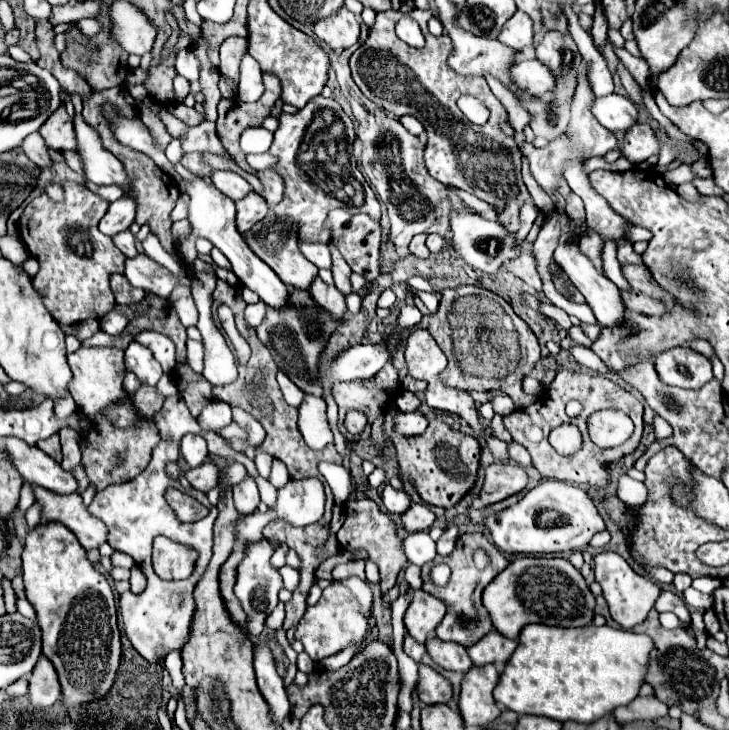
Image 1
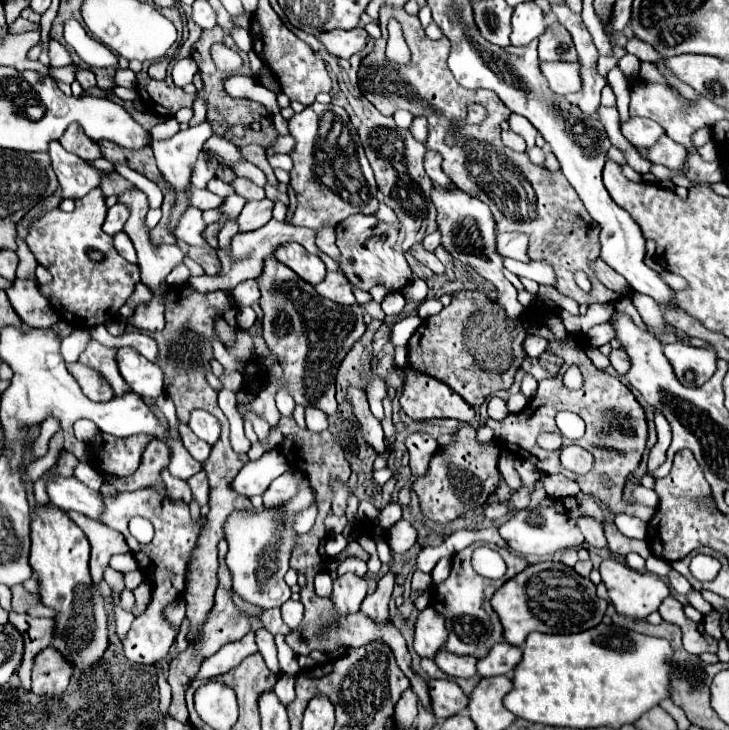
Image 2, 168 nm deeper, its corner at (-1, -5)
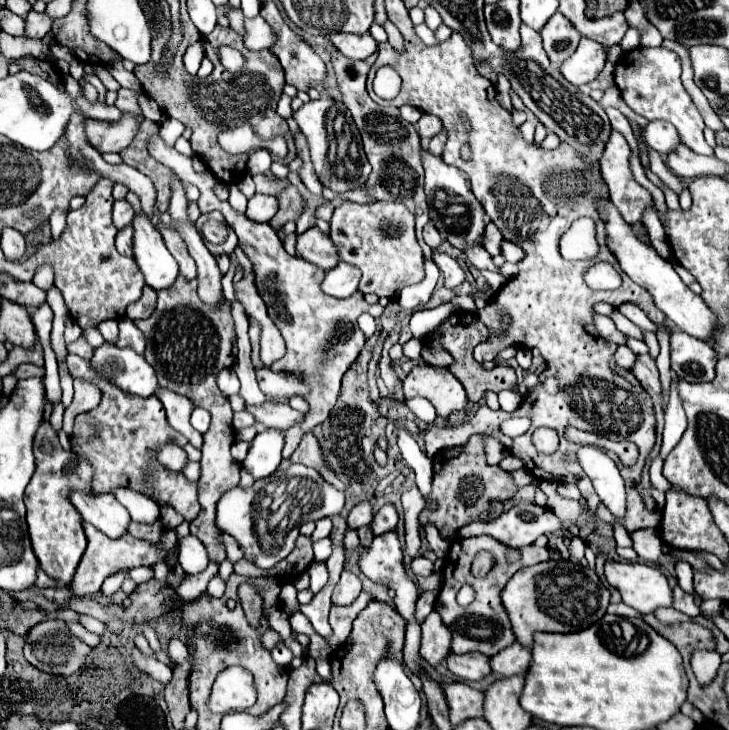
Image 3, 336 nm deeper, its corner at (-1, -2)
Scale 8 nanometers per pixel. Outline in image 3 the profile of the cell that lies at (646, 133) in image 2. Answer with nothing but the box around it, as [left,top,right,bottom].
[643,120,681,156]

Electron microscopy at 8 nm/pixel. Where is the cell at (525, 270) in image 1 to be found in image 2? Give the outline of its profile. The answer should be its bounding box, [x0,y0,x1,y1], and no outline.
[497,233,529,263]

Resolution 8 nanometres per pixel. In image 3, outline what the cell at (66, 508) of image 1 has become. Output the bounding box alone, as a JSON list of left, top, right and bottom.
[69,522,175,598]

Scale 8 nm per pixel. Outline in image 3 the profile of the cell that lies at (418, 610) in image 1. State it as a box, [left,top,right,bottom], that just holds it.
[421,610,451,664]

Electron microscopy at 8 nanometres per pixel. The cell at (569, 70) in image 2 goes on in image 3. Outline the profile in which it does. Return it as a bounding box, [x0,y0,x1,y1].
[559,36,607,86]

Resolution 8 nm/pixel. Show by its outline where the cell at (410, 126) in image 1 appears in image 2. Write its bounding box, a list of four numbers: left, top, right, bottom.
[409,117,427,143]

